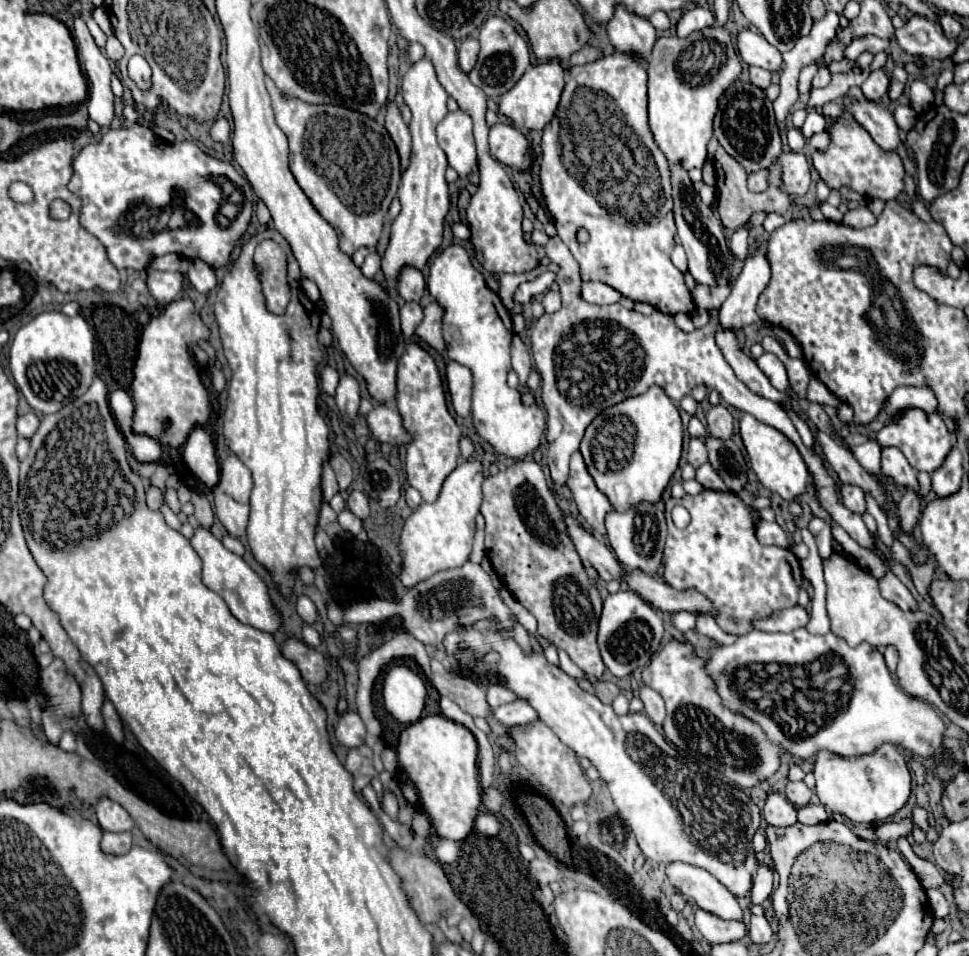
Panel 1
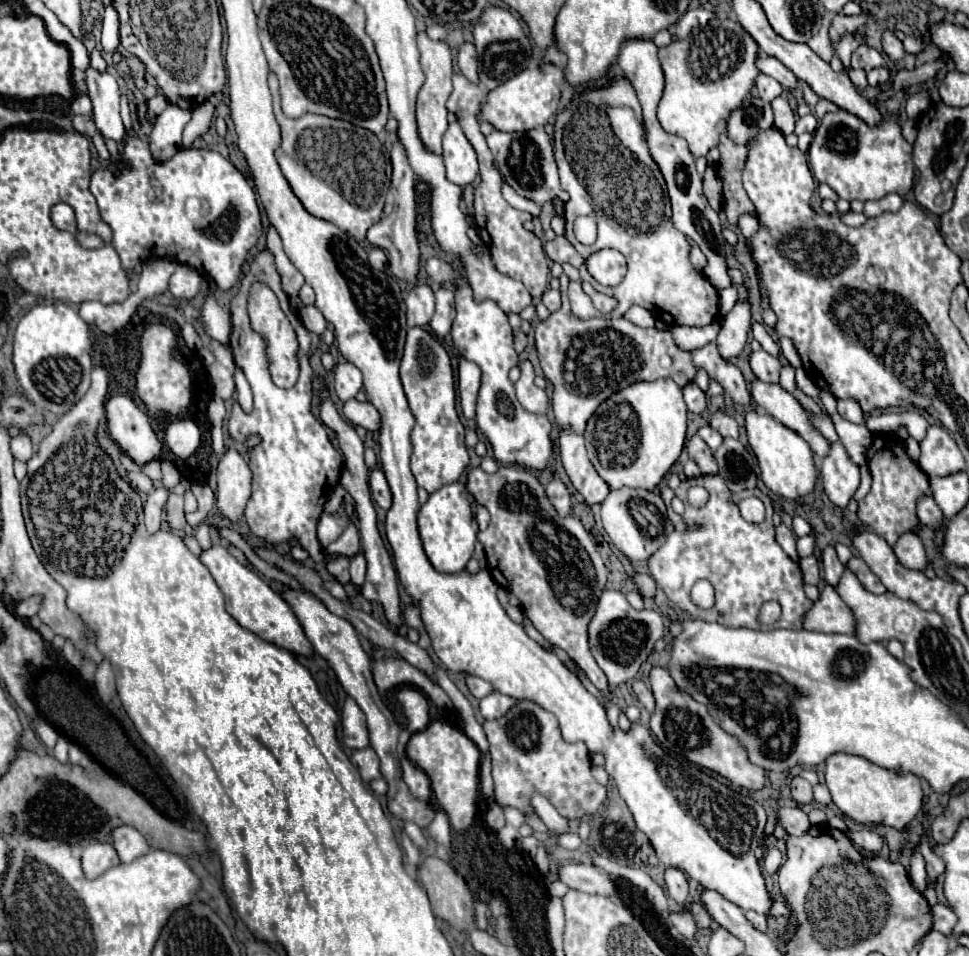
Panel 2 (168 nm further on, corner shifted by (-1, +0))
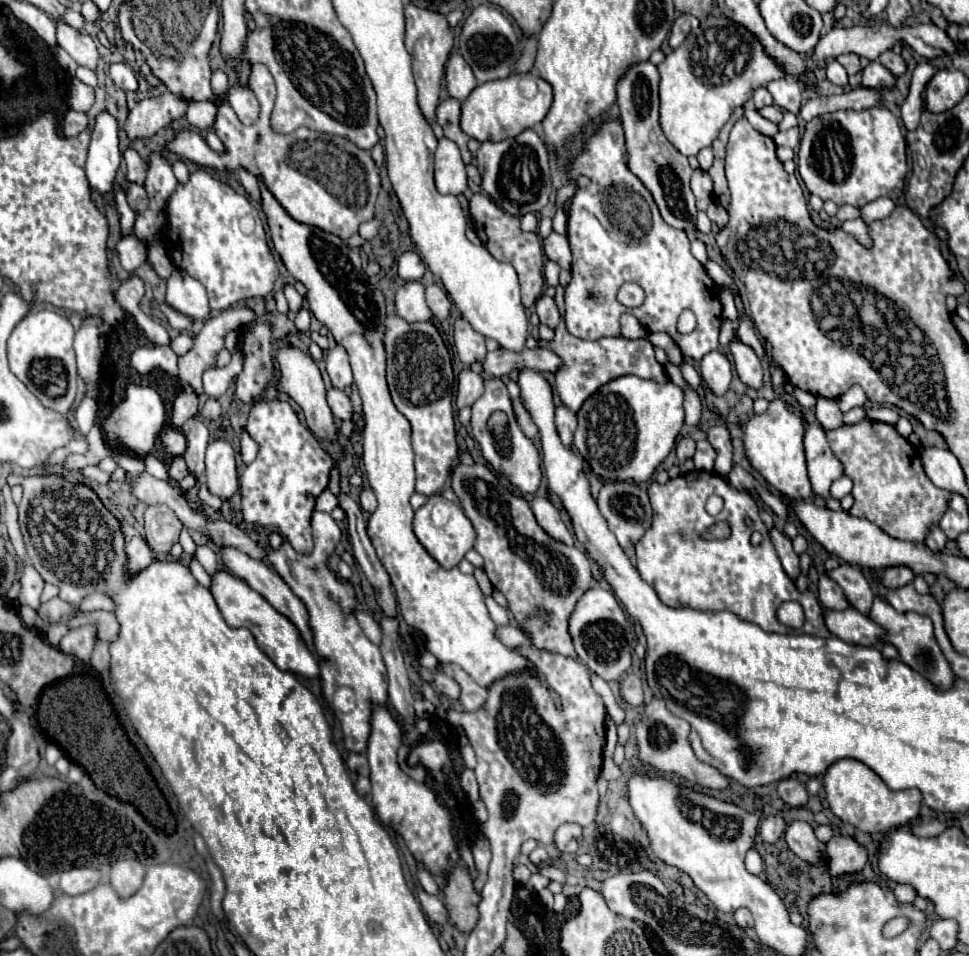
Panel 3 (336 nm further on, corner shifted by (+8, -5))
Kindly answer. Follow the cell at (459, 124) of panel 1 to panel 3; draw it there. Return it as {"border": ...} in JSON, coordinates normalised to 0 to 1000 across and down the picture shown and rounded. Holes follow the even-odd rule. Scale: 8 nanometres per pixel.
{"border":[[[461,144],[453,146],[449,159],[449,195],[455,203],[467,205],[478,203],[482,199],[482,182],[474,155]]]}

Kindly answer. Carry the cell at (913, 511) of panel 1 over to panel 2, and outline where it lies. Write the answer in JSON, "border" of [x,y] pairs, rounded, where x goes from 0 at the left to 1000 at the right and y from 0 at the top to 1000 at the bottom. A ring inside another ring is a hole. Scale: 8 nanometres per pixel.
{"border":[[[935,555],[923,570],[923,578],[931,591],[937,595],[951,597],[956,593],[956,583],[949,581],[949,562],[943,555]]]}

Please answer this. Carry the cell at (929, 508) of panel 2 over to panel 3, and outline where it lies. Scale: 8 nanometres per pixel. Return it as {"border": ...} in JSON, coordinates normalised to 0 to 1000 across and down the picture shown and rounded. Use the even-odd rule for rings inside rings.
{"border":[[[965,550],[965,552],[959,554],[959,561],[957,561],[955,569],[957,569],[963,577],[971,577],[971,575],[975,573],[975,569],[977,569],[977,561],[971,556],[971,552]]]}

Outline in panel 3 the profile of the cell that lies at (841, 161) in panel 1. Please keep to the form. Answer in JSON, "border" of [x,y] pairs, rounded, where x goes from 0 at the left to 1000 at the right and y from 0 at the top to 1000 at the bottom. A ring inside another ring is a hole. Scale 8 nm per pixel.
{"border":[[[913,111],[889,117],[864,115],[839,123],[831,132],[822,165],[822,178],[833,199],[849,209],[860,209],[864,215],[878,213],[891,218],[909,205],[926,209],[934,197],[934,144],[926,123]]]}

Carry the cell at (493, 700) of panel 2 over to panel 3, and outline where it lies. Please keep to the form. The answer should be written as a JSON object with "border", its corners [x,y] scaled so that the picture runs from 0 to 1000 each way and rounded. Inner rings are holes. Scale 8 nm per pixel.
{"border":[[[455,695],[455,701],[457,701],[461,707],[465,707],[467,711],[472,711],[472,715],[476,715],[474,736],[476,736],[480,743],[488,745],[488,743],[492,743],[492,741],[496,741],[496,738],[501,736],[503,722],[496,720],[492,713],[488,713],[488,709],[486,709],[480,701],[472,699],[472,695]]]}

